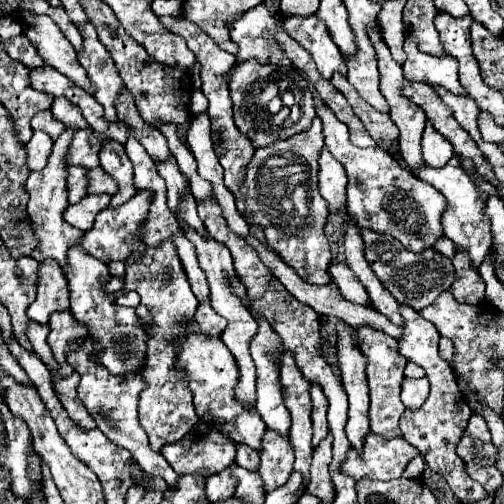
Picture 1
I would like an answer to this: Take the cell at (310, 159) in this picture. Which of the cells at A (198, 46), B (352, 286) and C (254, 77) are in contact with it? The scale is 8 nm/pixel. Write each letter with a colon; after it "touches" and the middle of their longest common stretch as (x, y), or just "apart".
A: touches (243, 180)
B: touches (329, 270)
C: touches (288, 137)

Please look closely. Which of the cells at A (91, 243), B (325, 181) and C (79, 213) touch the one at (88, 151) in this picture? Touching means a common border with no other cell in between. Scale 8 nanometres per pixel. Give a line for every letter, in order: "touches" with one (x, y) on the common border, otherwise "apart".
A: apart
B: apart
C: apart

